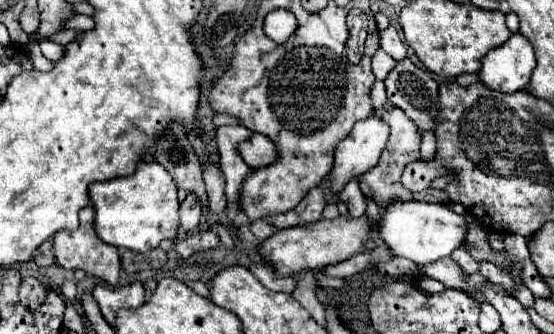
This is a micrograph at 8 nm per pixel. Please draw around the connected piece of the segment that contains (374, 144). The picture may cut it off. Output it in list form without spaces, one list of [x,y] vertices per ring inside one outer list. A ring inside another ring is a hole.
[[[375,116],[355,124],[353,132],[335,148],[335,164],[329,184],[333,194],[339,194],[349,180],[369,172],[379,162],[387,136],[389,128]]]

